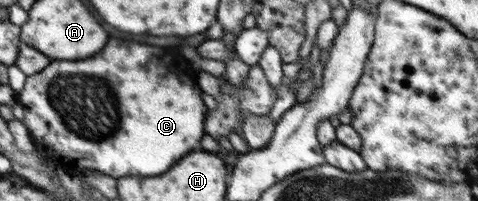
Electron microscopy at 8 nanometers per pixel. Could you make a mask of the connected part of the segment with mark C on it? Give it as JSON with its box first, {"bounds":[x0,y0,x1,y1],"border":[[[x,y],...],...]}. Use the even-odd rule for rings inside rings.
{"bounds":[17,37,209,178],"border":[[[112,37],[100,55],[94,55],[92,59],[70,63],[52,61],[46,69],[27,76],[17,101],[24,109],[23,122],[32,133],[36,152],[48,163],[70,167],[80,176],[96,171],[113,178],[154,177],[166,173],[168,167],[176,165],[178,159],[200,145],[209,112],[202,100],[202,92],[196,71],[192,71],[186,61],[184,71],[178,71],[174,61],[170,61],[170,55],[162,55],[160,47],[144,47]]]}

